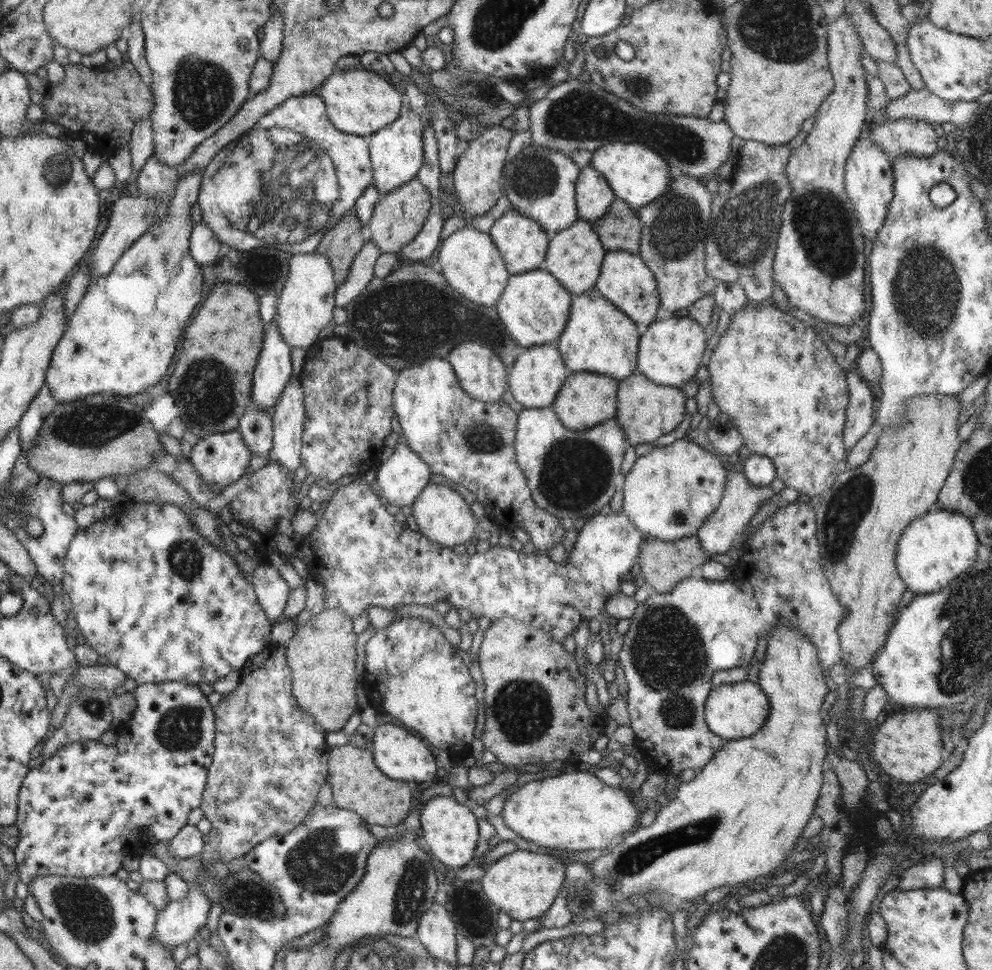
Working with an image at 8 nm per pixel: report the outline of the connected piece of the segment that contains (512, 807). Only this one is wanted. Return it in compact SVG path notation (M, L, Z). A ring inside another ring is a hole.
M575 771L546 776L539 781L531 781L521 786L505 800L502 818L508 828L514 830L519 837L538 846L546 848L562 848L570 851L603 850L608 848L625 834L634 824L639 822L640 812L636 810L624 788L606 785L598 779L593 771Z

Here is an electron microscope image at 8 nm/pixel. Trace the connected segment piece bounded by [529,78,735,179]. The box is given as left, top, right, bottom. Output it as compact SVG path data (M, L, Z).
M569 79L553 87L540 100L535 100L530 106L530 132L534 148L544 148L562 152L570 156L575 150L596 152L606 144L619 141L618 138L648 138L644 144L662 156L676 172L694 176L697 179L717 172L728 158L734 157L731 151L732 137L735 135L726 122L712 122L707 118L682 117L674 114L649 114L632 107L630 102L610 94L596 83L580 82Z

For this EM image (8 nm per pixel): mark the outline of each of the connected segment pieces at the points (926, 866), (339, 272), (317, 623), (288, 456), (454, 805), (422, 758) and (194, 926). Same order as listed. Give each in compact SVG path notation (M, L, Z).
M937 857L925 863L916 862L913 866L905 869L903 874L898 877L898 889L896 891L943 887L944 871L942 861Z
M354 212L340 218L336 226L320 239L315 252L329 260L337 285L347 279L352 261L360 252L365 239L366 231Z
M340 609L315 611L304 626L295 630L285 649L292 673L293 694L297 704L326 732L341 730L352 714L358 712L356 699L356 640L353 619Z
M292 374L271 414L274 434L271 460L281 462L293 475L302 466L300 455L305 408L300 381L299 375Z
M452 796L432 797L424 804L421 810L420 824L422 838L430 848L430 854L446 867L457 869L466 867L473 859L474 849L480 842L478 835L478 818L472 813L467 804L461 804Z
M392 723L378 724L375 727L371 751L375 765L380 769L380 772L394 780L428 782L434 778L436 770L439 768L428 743L404 726Z
M189 885L186 898L170 900L157 913L155 937L165 947L174 950L192 938L198 938L198 930L205 926L211 902L200 885Z

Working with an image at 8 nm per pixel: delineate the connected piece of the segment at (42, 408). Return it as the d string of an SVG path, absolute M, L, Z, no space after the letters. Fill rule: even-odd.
M46 385L38 390L38 394L28 405L18 426L20 444L23 446L23 450L28 450L35 445L44 419L56 408L57 403L58 401L52 396L50 389Z

